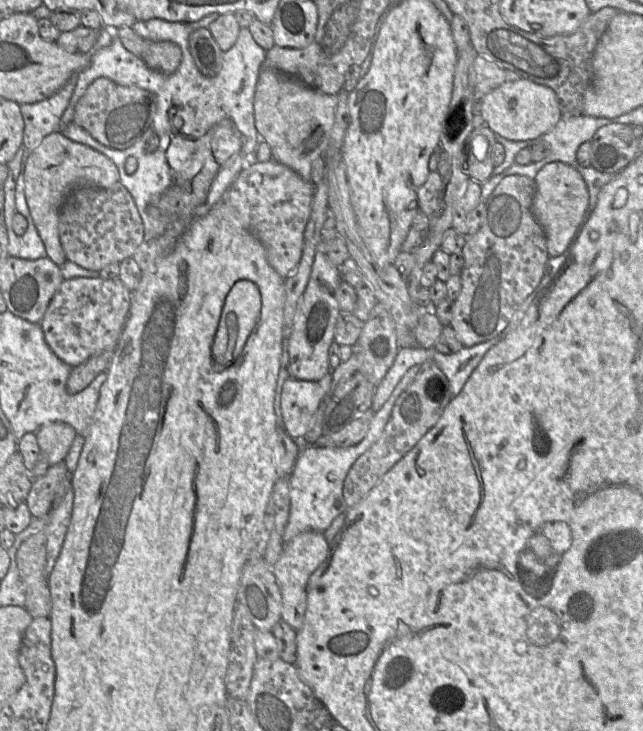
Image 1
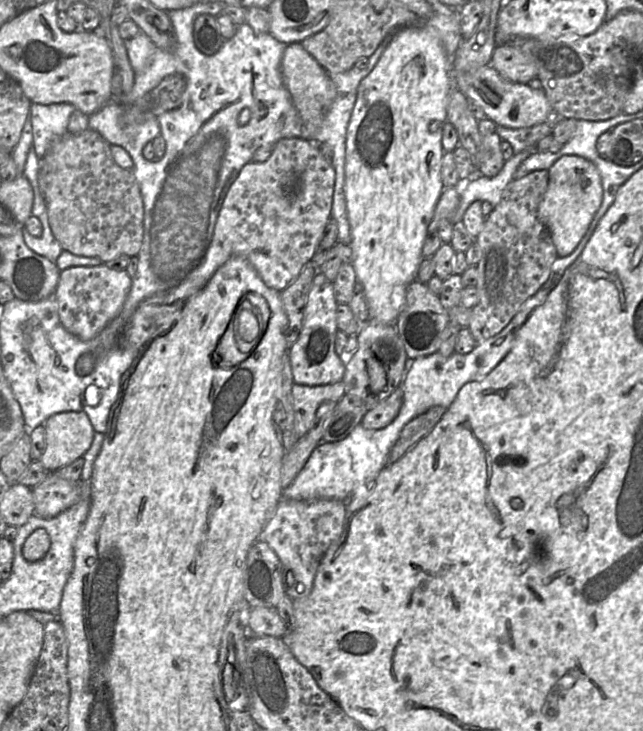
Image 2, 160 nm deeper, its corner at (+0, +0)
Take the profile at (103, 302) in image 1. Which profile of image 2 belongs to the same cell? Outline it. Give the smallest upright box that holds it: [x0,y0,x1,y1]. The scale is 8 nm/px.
[55,264,132,340]

